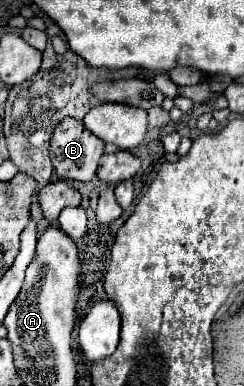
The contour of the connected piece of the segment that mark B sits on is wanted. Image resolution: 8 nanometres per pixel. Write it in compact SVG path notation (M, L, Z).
M66 117L50 139L52 167L60 179L88 183L96 175L104 143L94 137L78 119Z

